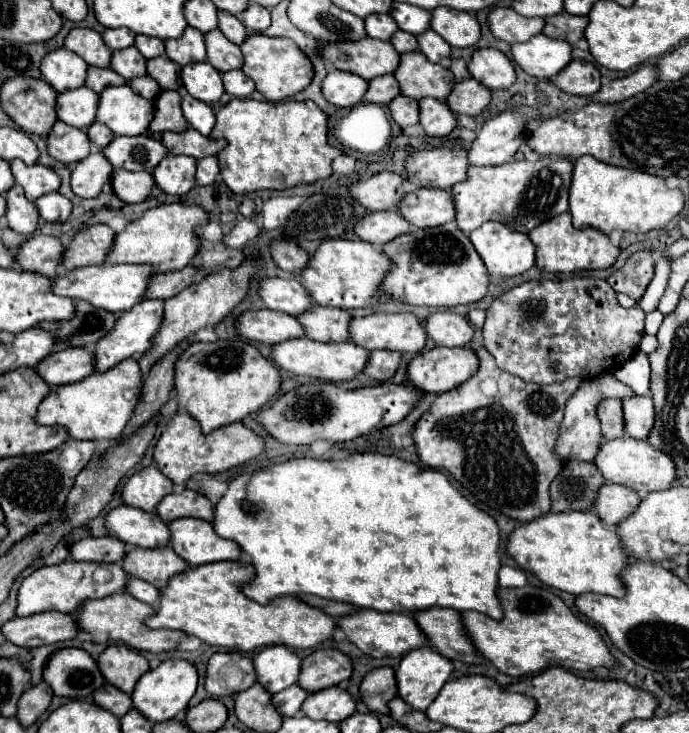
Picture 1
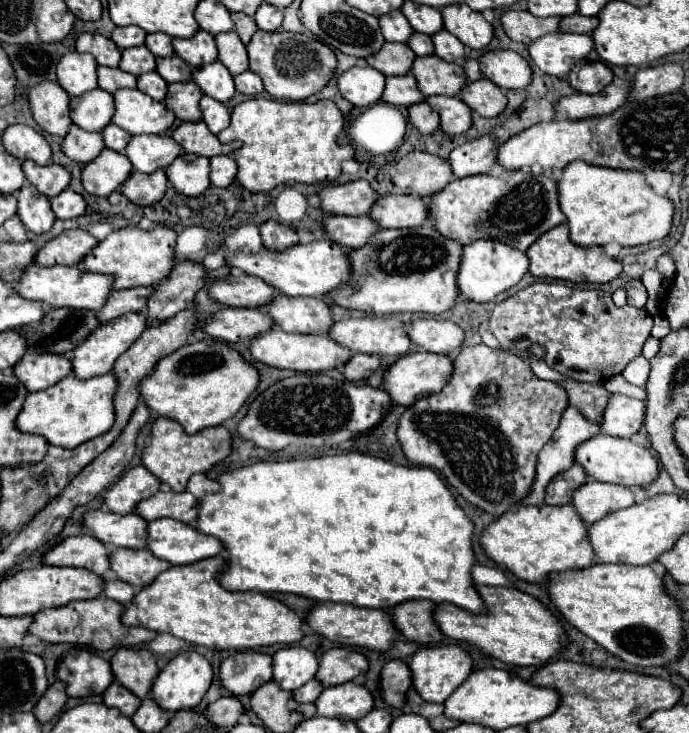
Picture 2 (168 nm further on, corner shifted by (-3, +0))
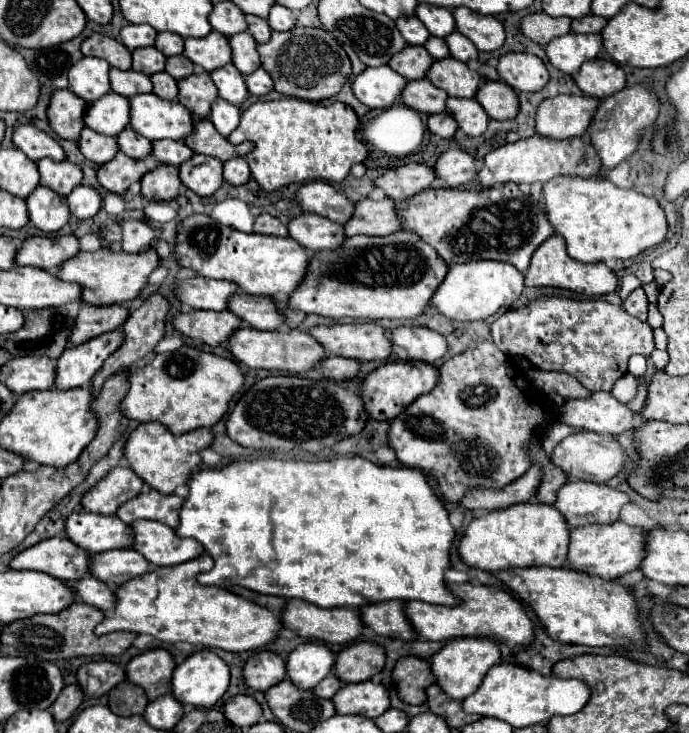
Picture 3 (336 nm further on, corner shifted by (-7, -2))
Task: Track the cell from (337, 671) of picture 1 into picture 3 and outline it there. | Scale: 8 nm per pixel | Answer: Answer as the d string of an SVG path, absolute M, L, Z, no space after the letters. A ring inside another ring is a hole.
M358 641L354 645L344 647L334 663L334 675L342 679L342 683L360 683L360 681L368 681L372 679L376 673L380 673L384 669L384 649L376 643L370 641Z

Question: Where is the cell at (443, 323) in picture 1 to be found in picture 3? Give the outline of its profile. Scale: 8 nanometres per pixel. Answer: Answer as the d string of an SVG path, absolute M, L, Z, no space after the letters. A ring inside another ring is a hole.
M398 327L392 331L396 360L430 361L442 359L448 351L448 341L438 331L426 327Z

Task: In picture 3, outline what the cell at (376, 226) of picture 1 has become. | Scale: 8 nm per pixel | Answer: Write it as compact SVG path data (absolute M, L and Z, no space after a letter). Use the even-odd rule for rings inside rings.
M312 213L294 217L288 223L288 231L292 239L296 239L302 247L312 249L312 251L338 249L338 245L342 245L342 241L346 239L344 225L326 221L324 217L318 217Z

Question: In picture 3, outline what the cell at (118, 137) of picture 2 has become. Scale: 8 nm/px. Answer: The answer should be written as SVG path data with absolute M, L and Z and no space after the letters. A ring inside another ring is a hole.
M126 127L122 133L118 133L116 141L118 141L118 149L132 159L146 159L150 153L150 141L142 135L138 135L136 131L132 131L130 127Z

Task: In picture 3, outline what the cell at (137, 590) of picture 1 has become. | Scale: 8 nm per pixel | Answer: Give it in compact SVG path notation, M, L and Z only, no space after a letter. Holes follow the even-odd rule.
M84 577L82 581L68 581L68 585L74 589L80 601L94 605L102 609L104 613L112 613L114 601L116 601L116 591L108 587L106 583L98 581L96 577Z

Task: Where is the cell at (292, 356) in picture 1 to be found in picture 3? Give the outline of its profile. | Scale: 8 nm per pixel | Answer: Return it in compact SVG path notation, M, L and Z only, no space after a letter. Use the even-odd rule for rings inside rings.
M250 327L238 329L230 341L228 349L232 355L248 365L250 369L268 369L268 371L282 371L282 373L304 373L314 367L318 367L318 361L324 361L328 357L326 349L310 337L310 333L300 329L280 329L280 331L258 331Z

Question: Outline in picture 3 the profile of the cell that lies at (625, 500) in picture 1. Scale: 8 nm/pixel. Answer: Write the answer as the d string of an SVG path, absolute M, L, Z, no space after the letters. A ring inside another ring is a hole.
M568 481L560 491L558 491L558 499L554 503L554 507L566 517L568 525L574 527L582 527L582 525L590 525L590 523L612 523L618 519L620 509L628 503L628 495L612 489L608 485L594 485L590 481Z

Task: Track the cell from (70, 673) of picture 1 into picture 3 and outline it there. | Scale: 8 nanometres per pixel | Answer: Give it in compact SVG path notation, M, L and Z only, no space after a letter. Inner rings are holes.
M92 661L92 663L84 663L80 665L80 669L76 671L76 679L78 679L78 685L84 689L86 687L86 681L88 681L88 675L94 675L100 679L100 689L96 693L96 697L100 695L106 695L112 687L116 687L126 675L124 675L124 669L118 667L116 663L112 661Z

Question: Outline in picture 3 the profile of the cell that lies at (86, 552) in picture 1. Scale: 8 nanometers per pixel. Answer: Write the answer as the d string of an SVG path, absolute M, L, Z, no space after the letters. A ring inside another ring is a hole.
M56 535L18 553L10 567L42 571L66 581L80 581L82 577L90 577L90 557L86 549L78 549L78 545L66 541L64 535Z

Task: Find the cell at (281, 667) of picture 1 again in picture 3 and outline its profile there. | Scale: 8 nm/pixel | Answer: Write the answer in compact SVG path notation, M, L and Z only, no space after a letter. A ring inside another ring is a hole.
M304 643L290 651L286 659L286 677L298 689L316 687L334 667L334 653L324 643Z

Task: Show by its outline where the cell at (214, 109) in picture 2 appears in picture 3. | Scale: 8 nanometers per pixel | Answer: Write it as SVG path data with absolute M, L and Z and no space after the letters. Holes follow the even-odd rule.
M216 97L214 105L212 105L210 121L214 123L214 127L218 129L220 135L228 137L240 123L240 109L234 107L232 103L224 101L222 97Z

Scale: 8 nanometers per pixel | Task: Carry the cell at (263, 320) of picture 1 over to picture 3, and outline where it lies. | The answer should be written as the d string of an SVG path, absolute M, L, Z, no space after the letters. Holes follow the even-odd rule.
M184 311L174 317L174 327L190 339L200 339L212 347L226 343L234 331L242 327L242 321L230 311Z

